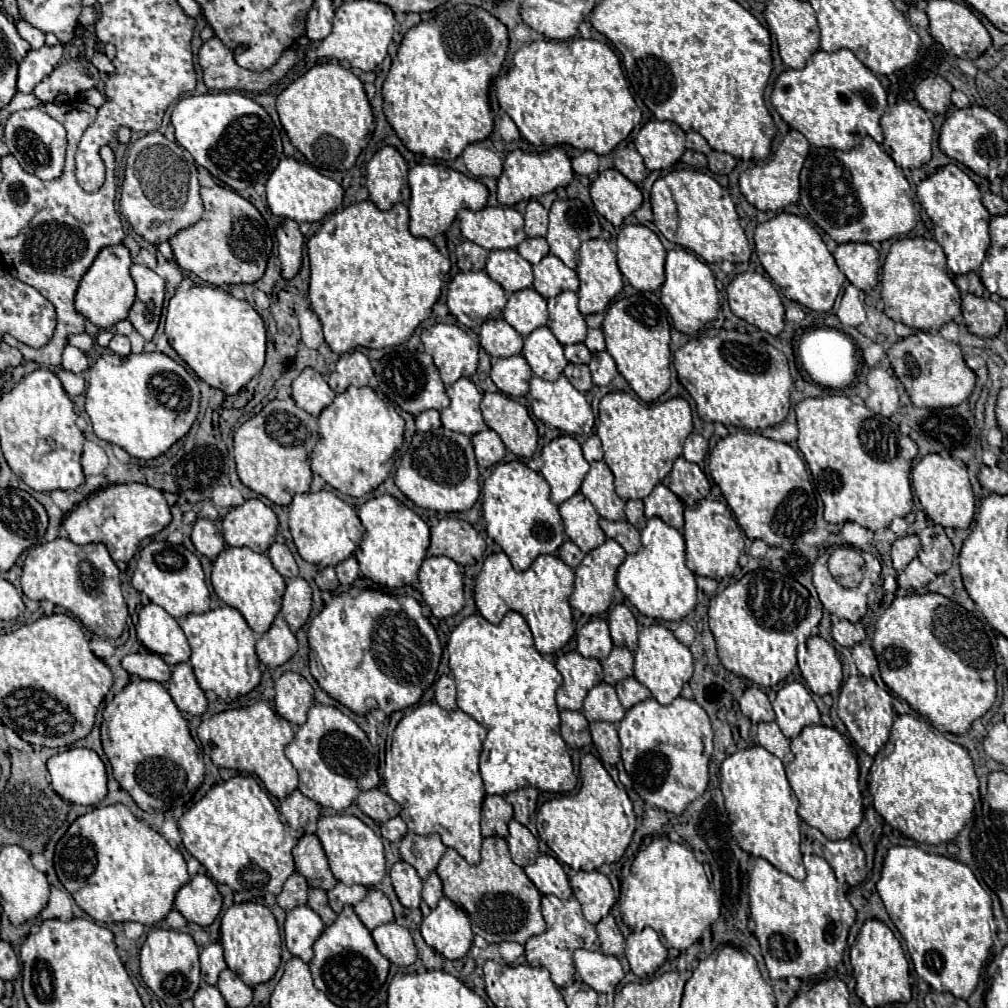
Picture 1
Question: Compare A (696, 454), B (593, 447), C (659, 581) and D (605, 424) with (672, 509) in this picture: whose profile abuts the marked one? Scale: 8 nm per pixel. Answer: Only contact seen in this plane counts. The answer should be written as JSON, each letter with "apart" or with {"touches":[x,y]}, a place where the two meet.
{"A":"apart","B":"apart","C":{"touches":[664,522]},"D":{"touches":[652,490]}}

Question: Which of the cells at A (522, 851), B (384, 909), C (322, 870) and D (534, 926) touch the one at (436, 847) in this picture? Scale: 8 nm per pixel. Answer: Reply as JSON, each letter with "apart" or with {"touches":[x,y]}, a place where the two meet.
{"A":"apart","B":"apart","C":"apart","D":{"touches":[439,859]}}

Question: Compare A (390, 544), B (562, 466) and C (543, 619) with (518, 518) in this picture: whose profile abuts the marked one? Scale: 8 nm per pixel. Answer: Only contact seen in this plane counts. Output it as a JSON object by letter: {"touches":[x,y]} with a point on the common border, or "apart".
{"A":"apart","B":{"touches":[549,488]},"C":{"touches":[529,565]}}

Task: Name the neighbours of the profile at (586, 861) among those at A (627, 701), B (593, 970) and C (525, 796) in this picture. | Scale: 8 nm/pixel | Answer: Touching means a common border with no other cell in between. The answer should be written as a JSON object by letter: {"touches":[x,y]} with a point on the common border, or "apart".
{"A":"apart","B":"apart","C":{"touches":[535,812]}}

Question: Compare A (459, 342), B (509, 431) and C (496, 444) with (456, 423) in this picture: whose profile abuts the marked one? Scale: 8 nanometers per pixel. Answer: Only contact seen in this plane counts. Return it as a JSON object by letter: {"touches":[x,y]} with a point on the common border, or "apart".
{"A":{"touches":[457,380]},"B":{"touches":[481,411]},"C":{"touches":[478,432]}}

